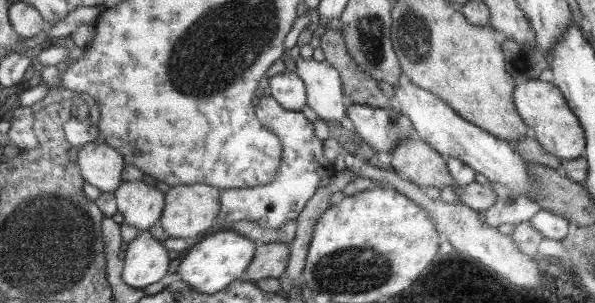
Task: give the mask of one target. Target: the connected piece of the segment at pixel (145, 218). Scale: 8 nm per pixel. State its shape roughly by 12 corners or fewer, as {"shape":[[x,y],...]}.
{"shape":[[142,181],[113,191],[124,223],[144,231],[160,219],[164,195]]}

